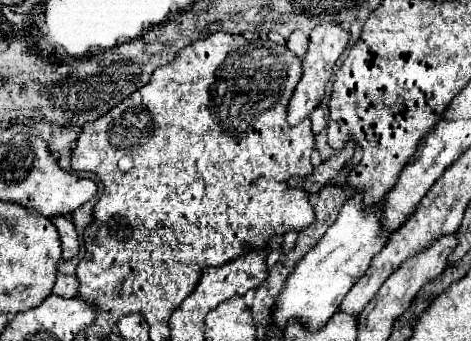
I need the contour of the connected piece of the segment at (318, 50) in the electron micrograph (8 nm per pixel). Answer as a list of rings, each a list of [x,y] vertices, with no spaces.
[[[330,23],[330,25],[318,25],[312,33],[310,33],[310,45],[308,45],[308,51],[302,59],[302,67],[304,67],[304,73],[302,73],[302,79],[290,99],[290,105],[288,105],[288,119],[290,123],[300,123],[302,119],[306,119],[312,109],[316,105],[320,105],[320,101],[324,99],[324,89],[326,89],[326,83],[332,75],[332,69],[334,69],[334,63],[338,61],[338,57],[342,55],[342,51],[346,49],[348,45],[348,39],[350,39],[350,31],[346,31],[342,25],[338,23]]]

